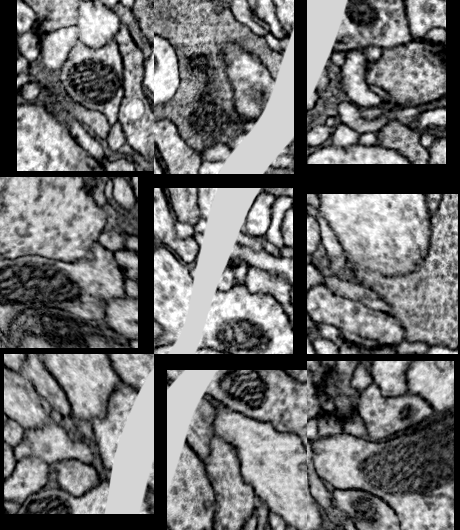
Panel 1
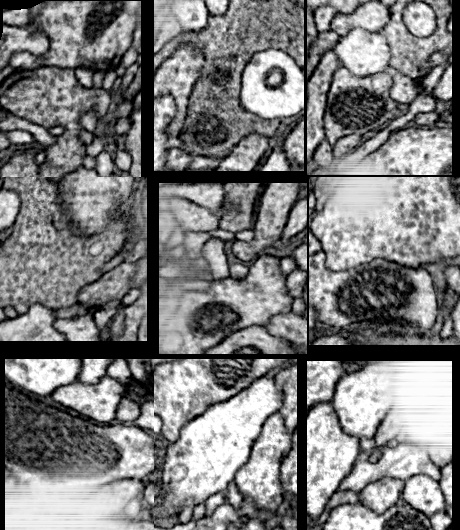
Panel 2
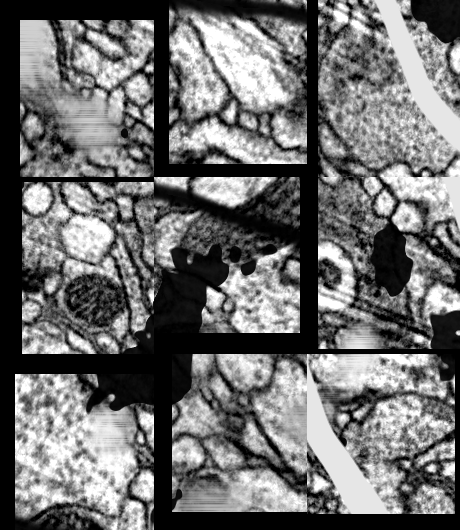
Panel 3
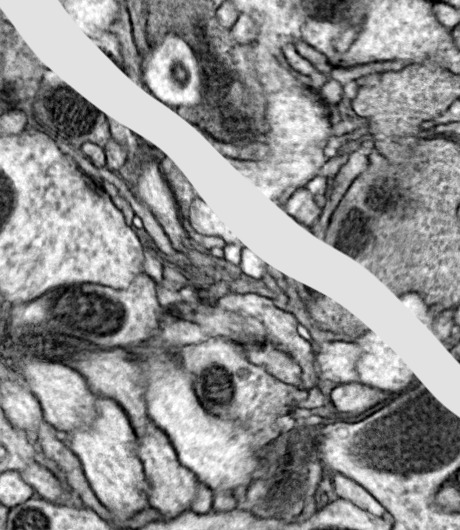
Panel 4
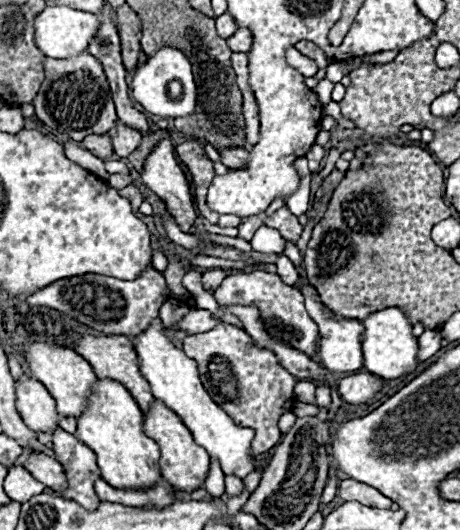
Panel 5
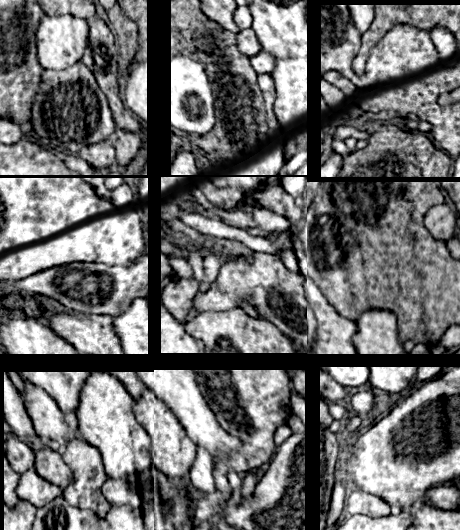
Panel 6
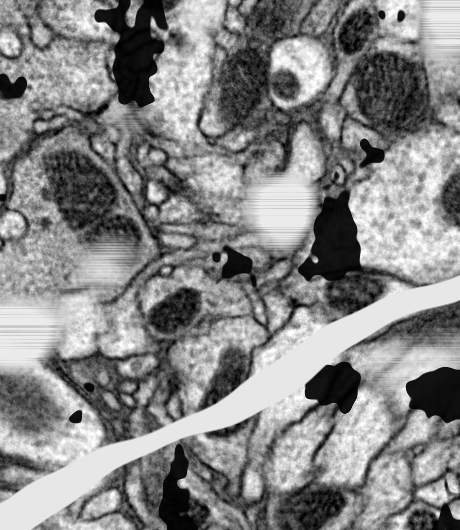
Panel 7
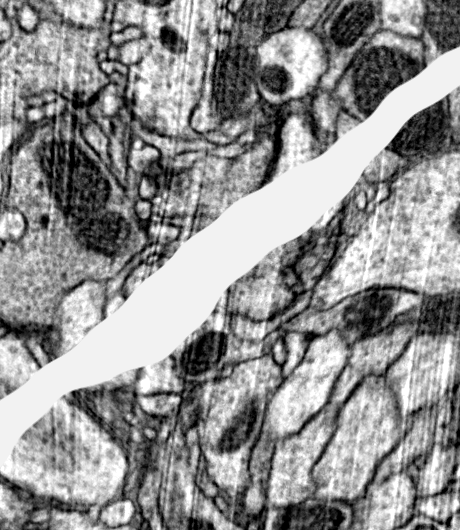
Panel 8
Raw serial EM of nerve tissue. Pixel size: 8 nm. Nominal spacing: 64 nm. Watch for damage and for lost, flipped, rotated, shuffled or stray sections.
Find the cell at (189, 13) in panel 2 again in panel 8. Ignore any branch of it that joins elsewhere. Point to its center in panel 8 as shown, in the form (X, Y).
(219, 41)

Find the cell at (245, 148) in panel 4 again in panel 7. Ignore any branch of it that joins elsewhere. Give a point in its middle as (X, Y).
(236, 140)

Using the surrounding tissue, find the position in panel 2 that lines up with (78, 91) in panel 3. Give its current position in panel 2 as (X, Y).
(237, 238)

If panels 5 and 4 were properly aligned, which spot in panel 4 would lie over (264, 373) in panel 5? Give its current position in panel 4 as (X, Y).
(260, 384)

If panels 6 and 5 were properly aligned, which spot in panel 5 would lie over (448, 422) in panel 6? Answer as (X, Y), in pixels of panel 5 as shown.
(445, 411)

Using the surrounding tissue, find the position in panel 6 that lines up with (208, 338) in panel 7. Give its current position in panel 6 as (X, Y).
(254, 336)

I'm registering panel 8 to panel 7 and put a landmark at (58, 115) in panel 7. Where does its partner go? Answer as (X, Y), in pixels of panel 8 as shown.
(48, 102)

